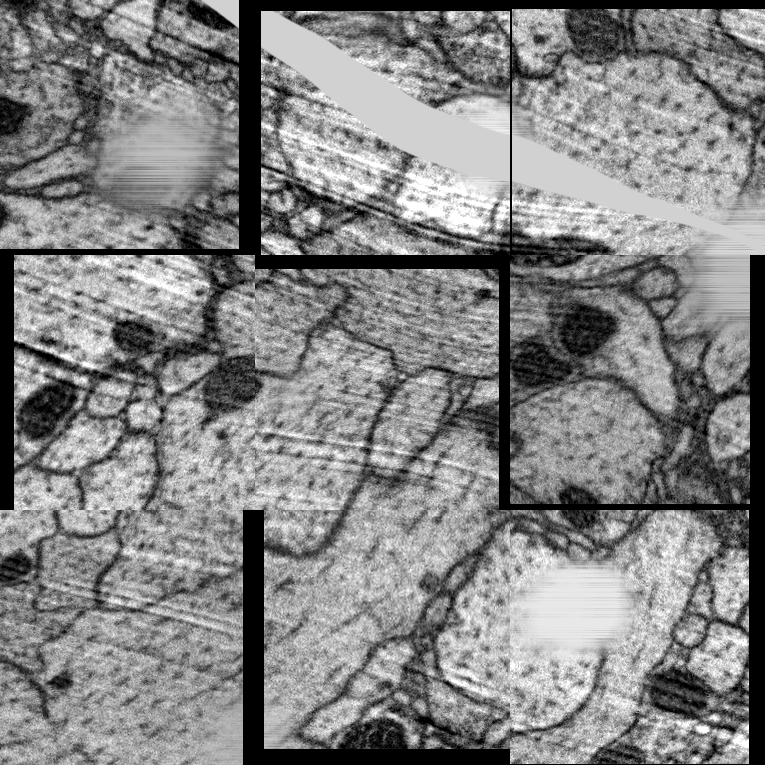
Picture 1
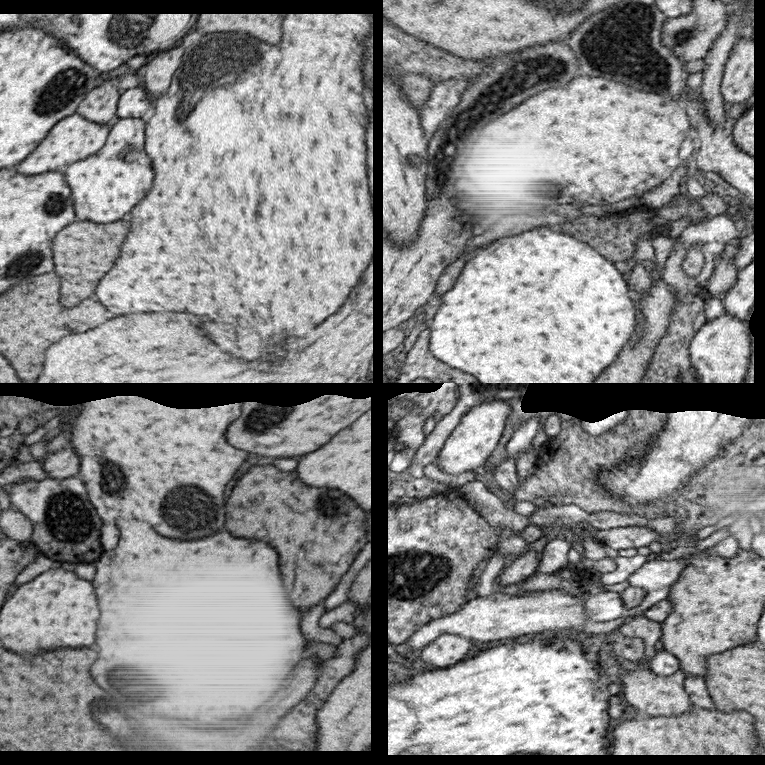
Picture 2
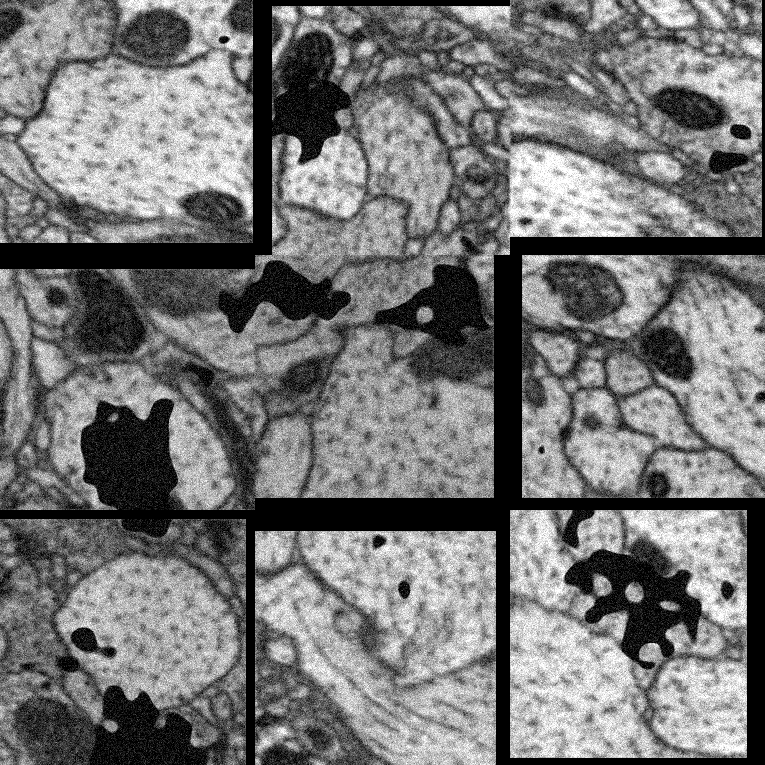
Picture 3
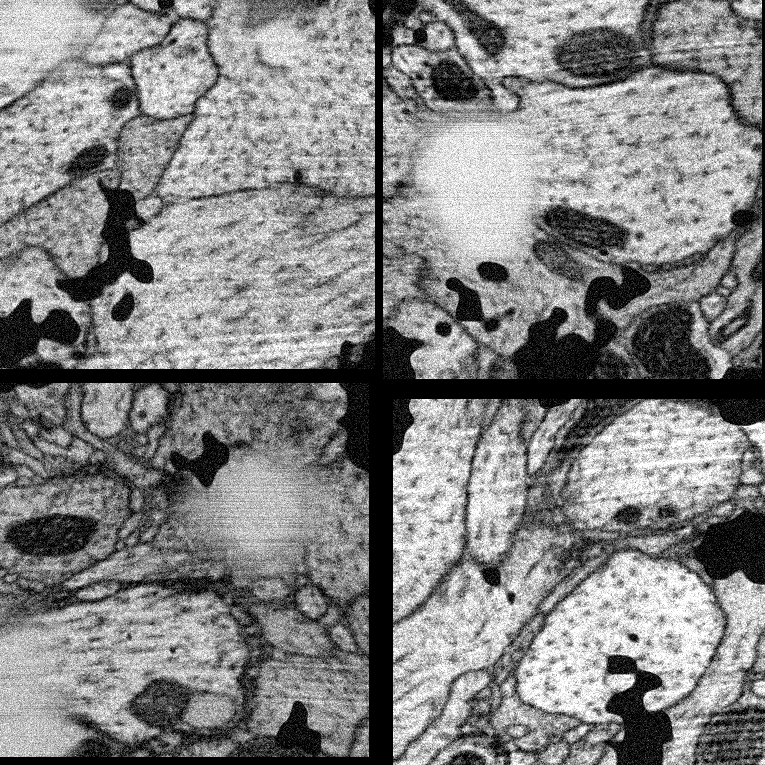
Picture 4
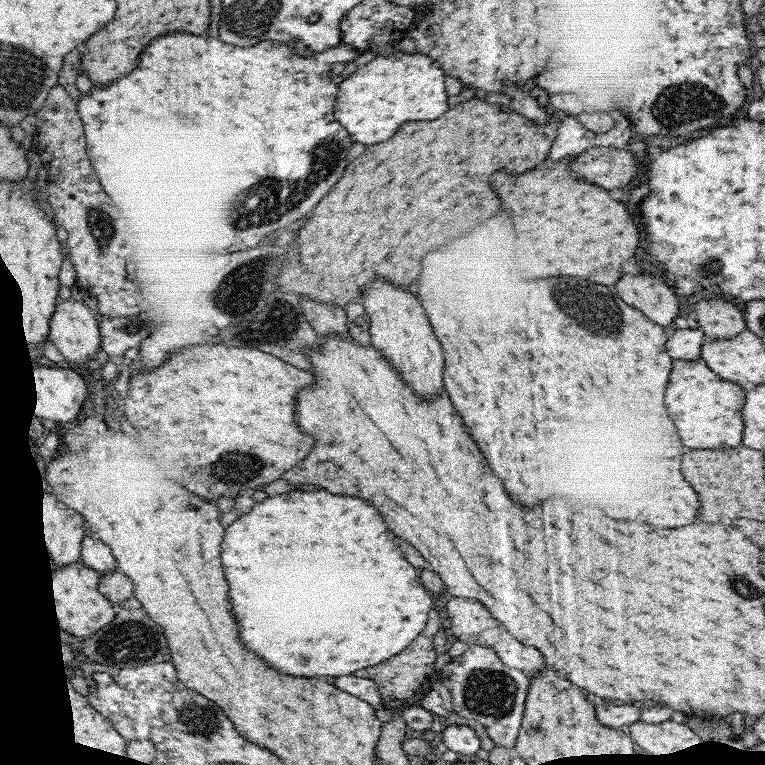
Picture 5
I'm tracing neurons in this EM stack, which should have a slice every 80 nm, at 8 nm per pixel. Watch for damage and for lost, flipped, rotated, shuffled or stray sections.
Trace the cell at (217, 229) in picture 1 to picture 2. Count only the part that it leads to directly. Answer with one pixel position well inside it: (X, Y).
(660, 695)

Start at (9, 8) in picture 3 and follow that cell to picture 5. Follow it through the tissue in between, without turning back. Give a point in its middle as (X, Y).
(142, 13)

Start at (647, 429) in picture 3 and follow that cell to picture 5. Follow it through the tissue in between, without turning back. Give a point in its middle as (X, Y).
(740, 360)

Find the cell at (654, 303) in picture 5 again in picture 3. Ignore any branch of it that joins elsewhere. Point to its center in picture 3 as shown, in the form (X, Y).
(561, 353)

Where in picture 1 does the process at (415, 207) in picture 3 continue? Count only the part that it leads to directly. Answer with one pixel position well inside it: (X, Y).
(338, 133)

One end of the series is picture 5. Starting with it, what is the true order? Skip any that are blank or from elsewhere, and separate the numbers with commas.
5, 1, 4, 2, 3

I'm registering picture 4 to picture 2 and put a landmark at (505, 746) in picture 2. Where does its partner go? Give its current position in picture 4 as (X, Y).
(152, 669)

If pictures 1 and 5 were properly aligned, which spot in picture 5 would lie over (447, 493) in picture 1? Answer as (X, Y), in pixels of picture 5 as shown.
(384, 443)

